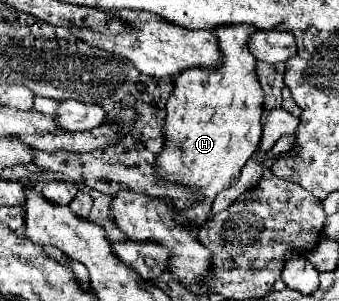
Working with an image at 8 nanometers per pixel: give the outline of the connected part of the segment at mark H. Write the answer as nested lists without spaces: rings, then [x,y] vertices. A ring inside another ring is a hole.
[[[224,25],[214,31],[220,43],[220,51],[224,57],[224,65],[220,69],[186,69],[174,79],[174,91],[166,103],[166,119],[164,119],[164,147],[156,157],[156,173],[160,179],[172,185],[180,185],[194,191],[196,201],[190,209],[174,209],[174,221],[188,229],[202,227],[210,217],[212,201],[222,191],[232,187],[240,169],[246,161],[256,153],[260,137],[262,137],[262,87],[256,79],[256,59],[246,49],[246,41],[250,33],[256,29],[250,25]]]

